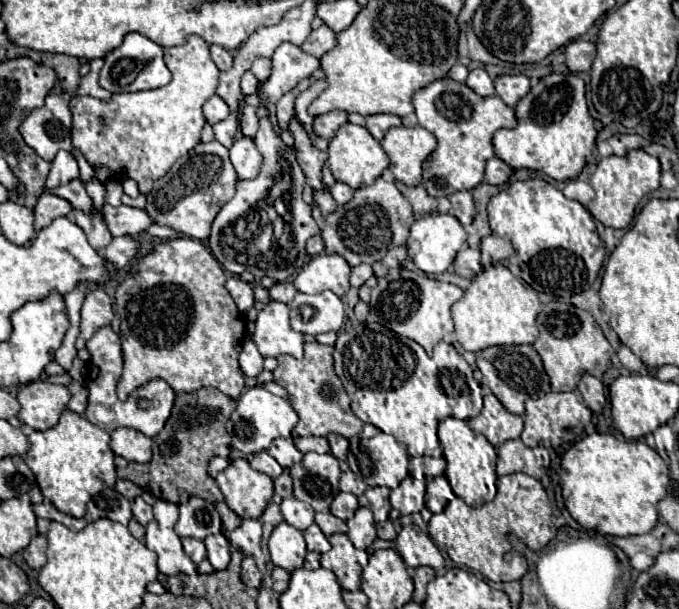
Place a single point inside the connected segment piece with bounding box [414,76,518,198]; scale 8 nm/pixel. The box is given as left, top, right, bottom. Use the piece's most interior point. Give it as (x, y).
(463, 122)

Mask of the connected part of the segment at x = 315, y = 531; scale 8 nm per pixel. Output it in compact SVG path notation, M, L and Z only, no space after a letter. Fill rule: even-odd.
M316 524L308 526L308 530L304 530L303 535L304 538L306 538L308 551L328 552L328 550L330 550L330 542L328 542L328 538L322 534L322 530L320 530Z

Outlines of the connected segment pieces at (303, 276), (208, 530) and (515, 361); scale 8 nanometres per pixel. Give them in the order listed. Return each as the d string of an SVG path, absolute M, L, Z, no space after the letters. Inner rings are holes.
M318 254L294 280L298 292L320 294L332 290L336 296L344 296L350 290L350 266L340 254Z
M190 496L188 502L180 504L180 518L174 530L178 532L178 536L204 540L210 534L222 532L222 520L212 502L200 496Z
M492 346L476 354L478 368L482 372L482 384L504 404L512 414L524 414L524 402L528 398L540 398L550 392L550 380L542 368L542 360L532 346Z

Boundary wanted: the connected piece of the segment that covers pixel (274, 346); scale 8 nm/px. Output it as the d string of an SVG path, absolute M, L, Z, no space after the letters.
M272 300L256 318L252 340L256 342L262 356L292 354L302 358L302 334L290 326L290 308L284 302Z

